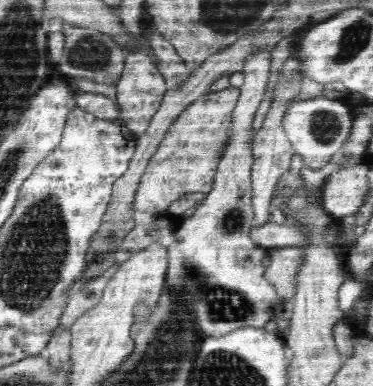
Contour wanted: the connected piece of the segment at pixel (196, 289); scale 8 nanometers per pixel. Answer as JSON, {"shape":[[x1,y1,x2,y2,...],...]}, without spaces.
{"shape":[[265,49,248,55,248,59,244,61,244,69,242,69,244,83,239,87,239,100,232,115,232,133,218,164,216,175,213,177,212,189,190,217,178,222,175,230,176,243,167,248,170,267,168,267,166,283,170,289,184,293,186,299,192,303,196,323,202,335,218,337,243,327,263,328,265,323,278,315,282,307,282,301,279,301,274,286,263,278,268,249,256,245,249,236,249,231,254,227,254,212,251,204,252,145,254,143,251,127,256,110,267,91,271,73,270,62,271,52]]}

